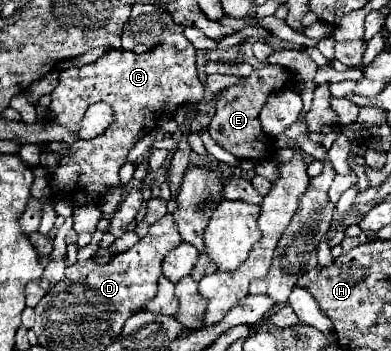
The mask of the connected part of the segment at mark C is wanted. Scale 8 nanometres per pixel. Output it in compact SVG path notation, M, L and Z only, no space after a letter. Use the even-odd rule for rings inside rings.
M173 34L143 54L119 48L109 50L93 64L63 70L55 90L51 92L49 120L75 134L87 106L107 102L113 108L113 122L109 130L91 140L59 142L69 150L69 156L61 156L59 166L49 172L49 200L65 200L71 206L99 204L111 188L125 190L127 186L119 180L119 168L127 162L127 154L137 144L137 136L159 130L161 124L167 124L173 118L179 106L201 100L203 84L197 78L195 48L183 34Z

